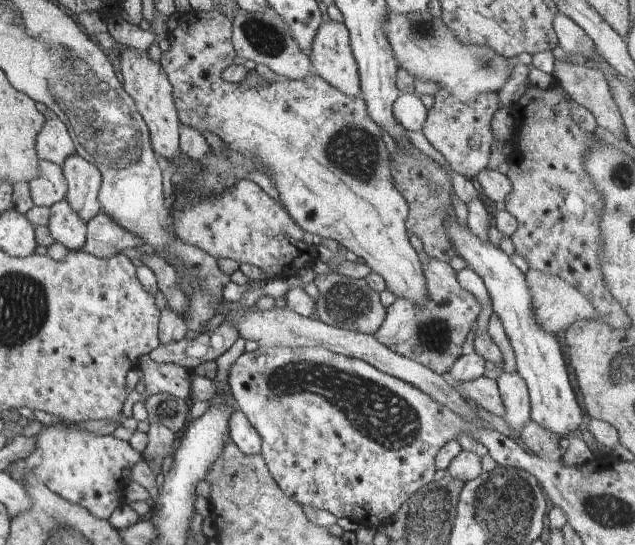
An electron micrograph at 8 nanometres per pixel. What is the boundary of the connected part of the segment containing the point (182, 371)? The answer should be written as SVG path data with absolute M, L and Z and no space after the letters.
M147 354L137 358L136 366L145 384L143 399L156 393L166 393L188 402L193 376L190 369L173 363L156 363Z

